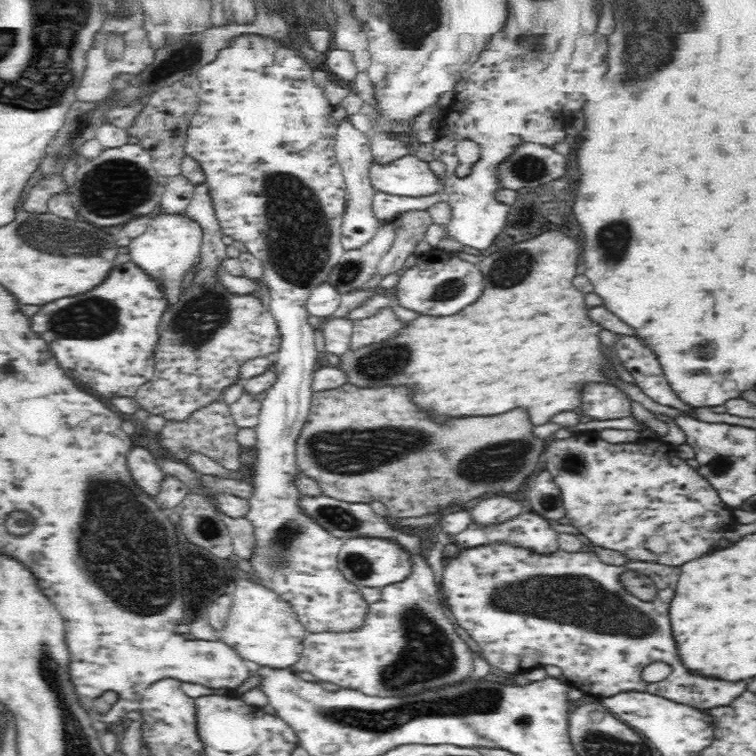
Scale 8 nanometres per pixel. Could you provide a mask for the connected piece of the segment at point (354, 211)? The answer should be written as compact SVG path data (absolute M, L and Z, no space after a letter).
M344 119L336 127L333 151L344 177L343 197L345 200L341 214L340 243L344 251L352 251L364 247L383 224L378 220L372 208L376 190L370 178L370 166L373 160L369 149L369 134L354 128L348 119Z

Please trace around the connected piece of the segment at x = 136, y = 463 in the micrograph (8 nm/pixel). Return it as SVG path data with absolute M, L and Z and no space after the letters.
M132 445L125 454L125 462L132 478L144 492L154 496L160 490L160 481L165 472L160 468L158 459L148 448Z

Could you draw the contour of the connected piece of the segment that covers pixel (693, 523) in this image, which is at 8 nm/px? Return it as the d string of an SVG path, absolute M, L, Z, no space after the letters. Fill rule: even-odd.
M567 434L562 439L549 438L541 452L540 469L550 473L560 491L565 516L591 544L622 553L627 559L678 566L706 554L708 546L720 540L722 532L730 530L736 520L732 508L722 504L712 484L676 456L678 448L675 445L648 448L648 444L610 444L594 434Z

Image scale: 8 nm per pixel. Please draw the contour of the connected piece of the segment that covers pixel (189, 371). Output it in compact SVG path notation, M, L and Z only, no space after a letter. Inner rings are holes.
M204 185L194 187L192 198L187 204L186 210L182 215L183 218L187 218L192 225L196 225L196 227L200 228L200 232L202 234L202 238L200 238L200 252L198 252L196 263L189 268L190 274L188 274L188 276L190 276L190 280L188 280L188 284L184 284L184 288L181 288L180 294L178 294L177 297L178 300L176 300L176 302L172 302L172 304L168 302L168 304L164 306L164 310L162 310L160 318L158 318L158 324L156 324L156 342L154 342L151 350L152 362L154 362L153 375L150 379L148 379L148 382L141 384L141 387L133 396L135 406L138 410L144 410L144 412L148 412L148 414L152 414L152 416L160 416L160 418L162 418L162 420L166 420L166 422L188 422L193 413L198 412L198 410L204 408L204 406L212 404L212 402L221 400L222 392L224 392L228 386L232 386L232 384L236 384L241 380L241 367L248 360L258 356L268 356L270 354L274 354L277 349L277 344L279 343L276 323L273 321L273 318L269 316L267 309L262 306L259 298L255 298L251 293L237 294L236 292L231 292L223 284L222 279L220 279L220 268L222 267L223 261L227 258L226 245L224 245L221 240L223 236L222 230L220 225L218 225L218 221L216 221L212 203L211 200L209 200L207 188L205 188Z

